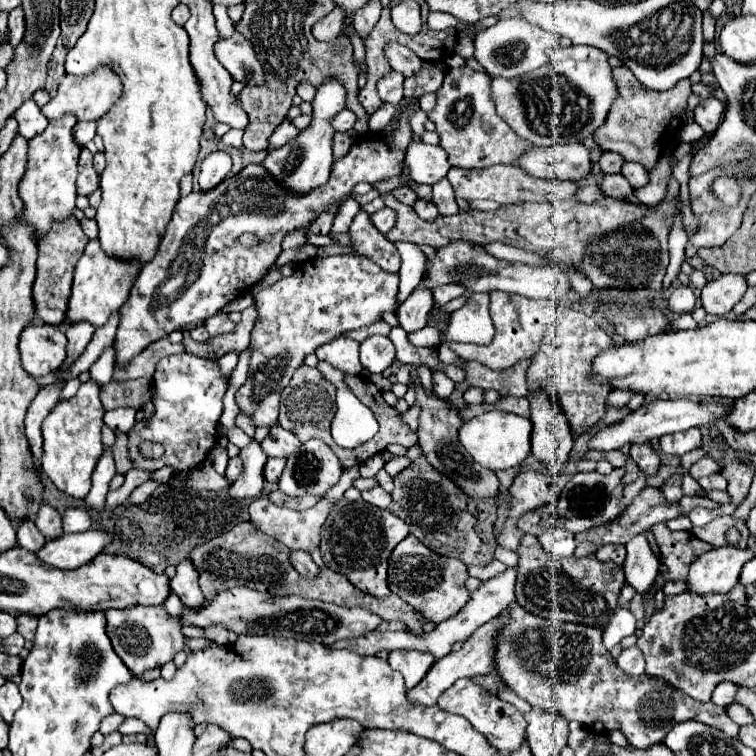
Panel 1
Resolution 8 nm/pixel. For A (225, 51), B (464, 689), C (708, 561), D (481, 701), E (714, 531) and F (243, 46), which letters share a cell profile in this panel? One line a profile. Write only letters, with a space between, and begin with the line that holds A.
A F
B D
C
E

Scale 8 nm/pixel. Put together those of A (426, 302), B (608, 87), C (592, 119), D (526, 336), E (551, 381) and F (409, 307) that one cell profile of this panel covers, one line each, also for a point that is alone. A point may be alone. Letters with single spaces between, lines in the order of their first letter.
A F
B C
D
E

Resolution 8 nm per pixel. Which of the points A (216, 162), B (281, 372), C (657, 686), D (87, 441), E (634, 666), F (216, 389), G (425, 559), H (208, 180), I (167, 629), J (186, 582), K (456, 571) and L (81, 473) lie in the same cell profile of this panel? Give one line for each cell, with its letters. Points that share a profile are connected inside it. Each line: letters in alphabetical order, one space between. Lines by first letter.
A H
B
C
D L
E
F
G K
I
J

